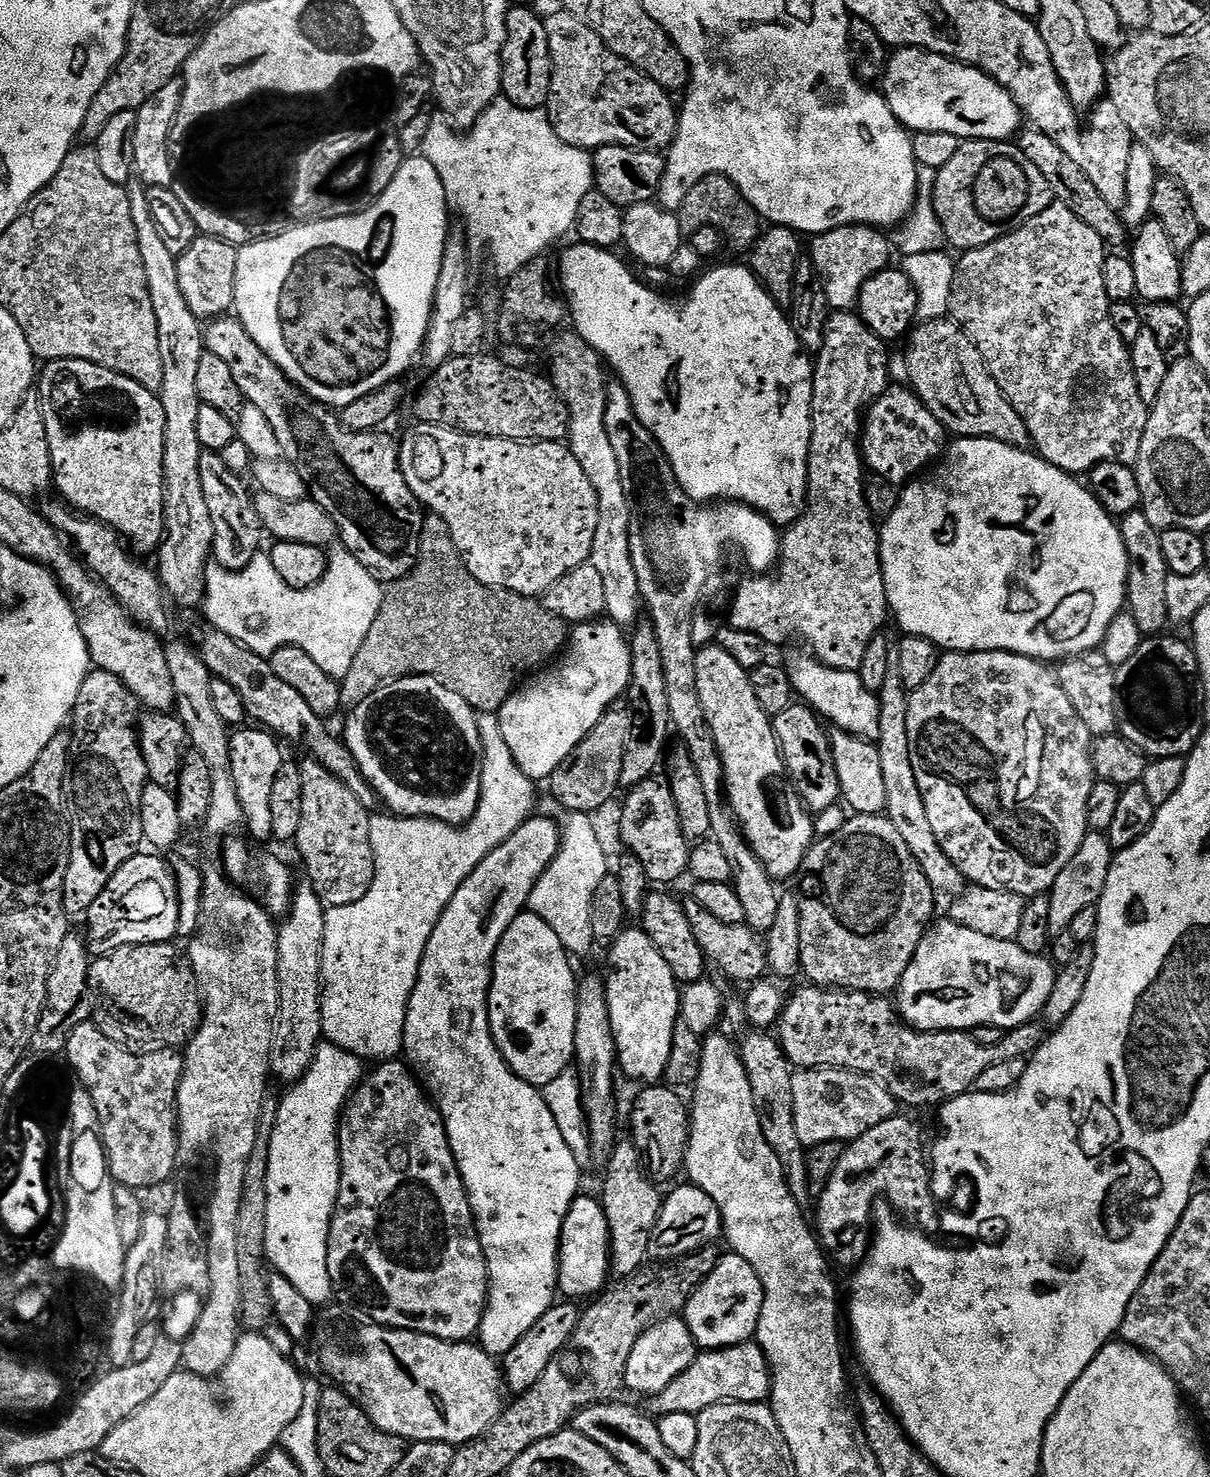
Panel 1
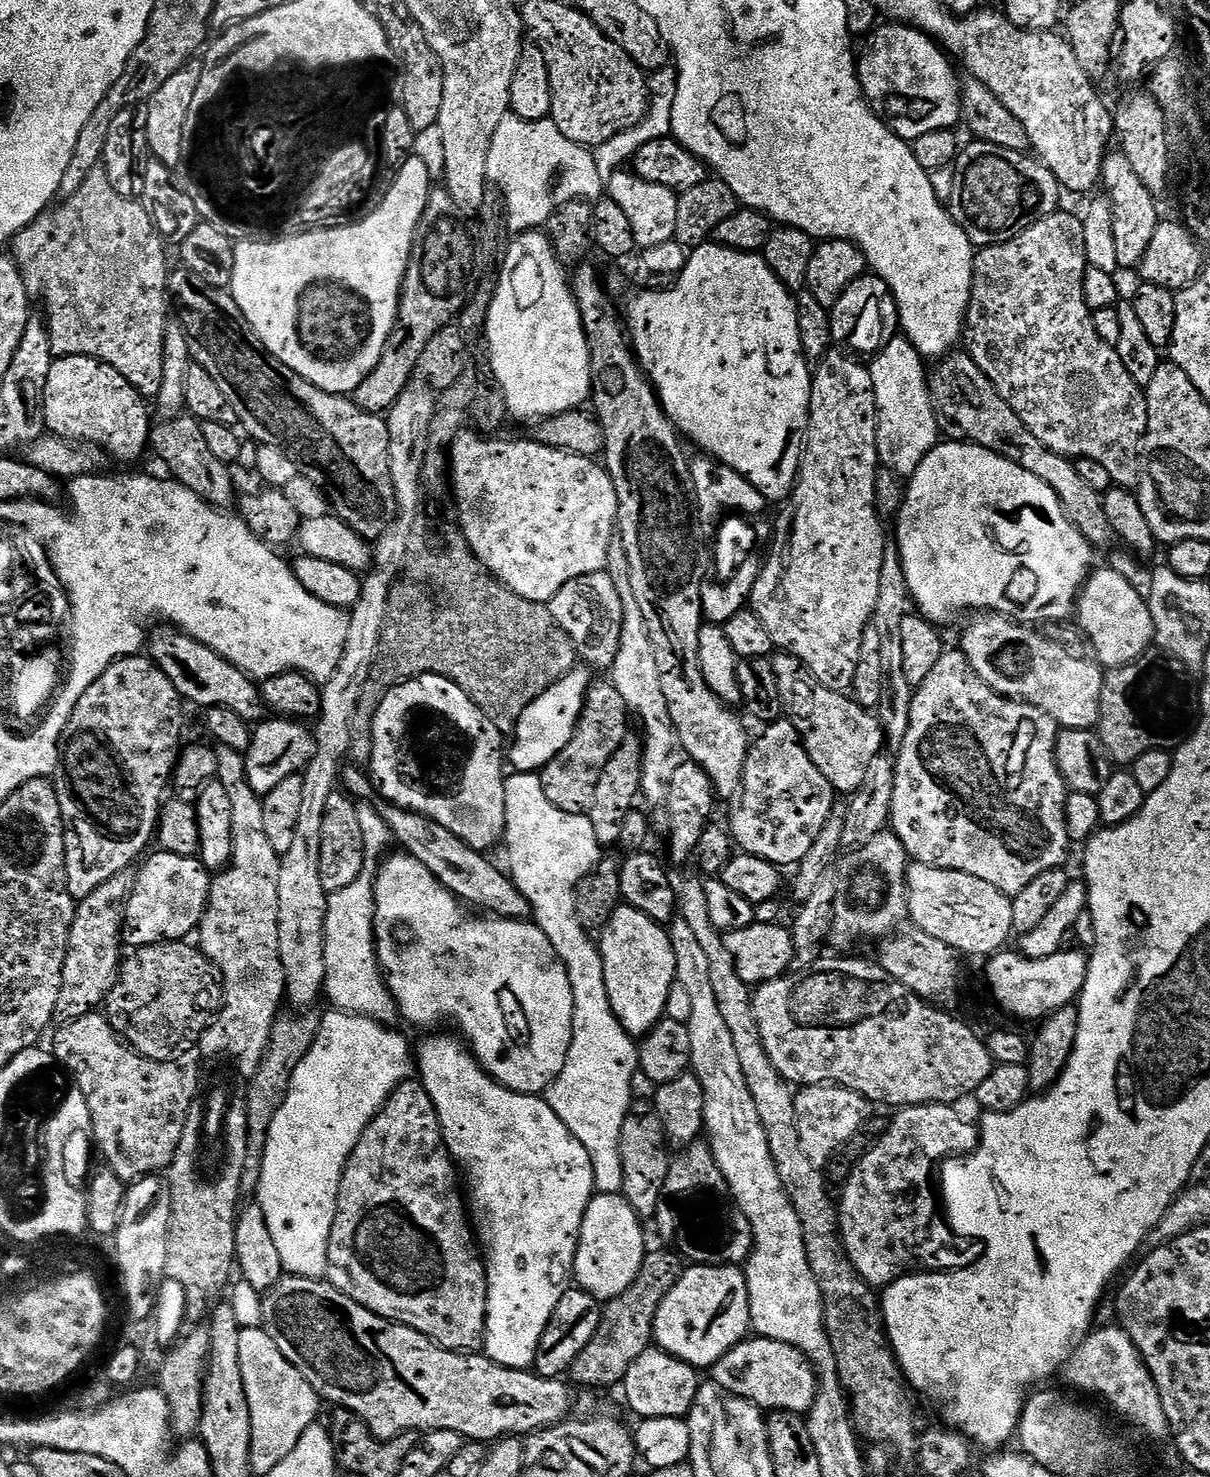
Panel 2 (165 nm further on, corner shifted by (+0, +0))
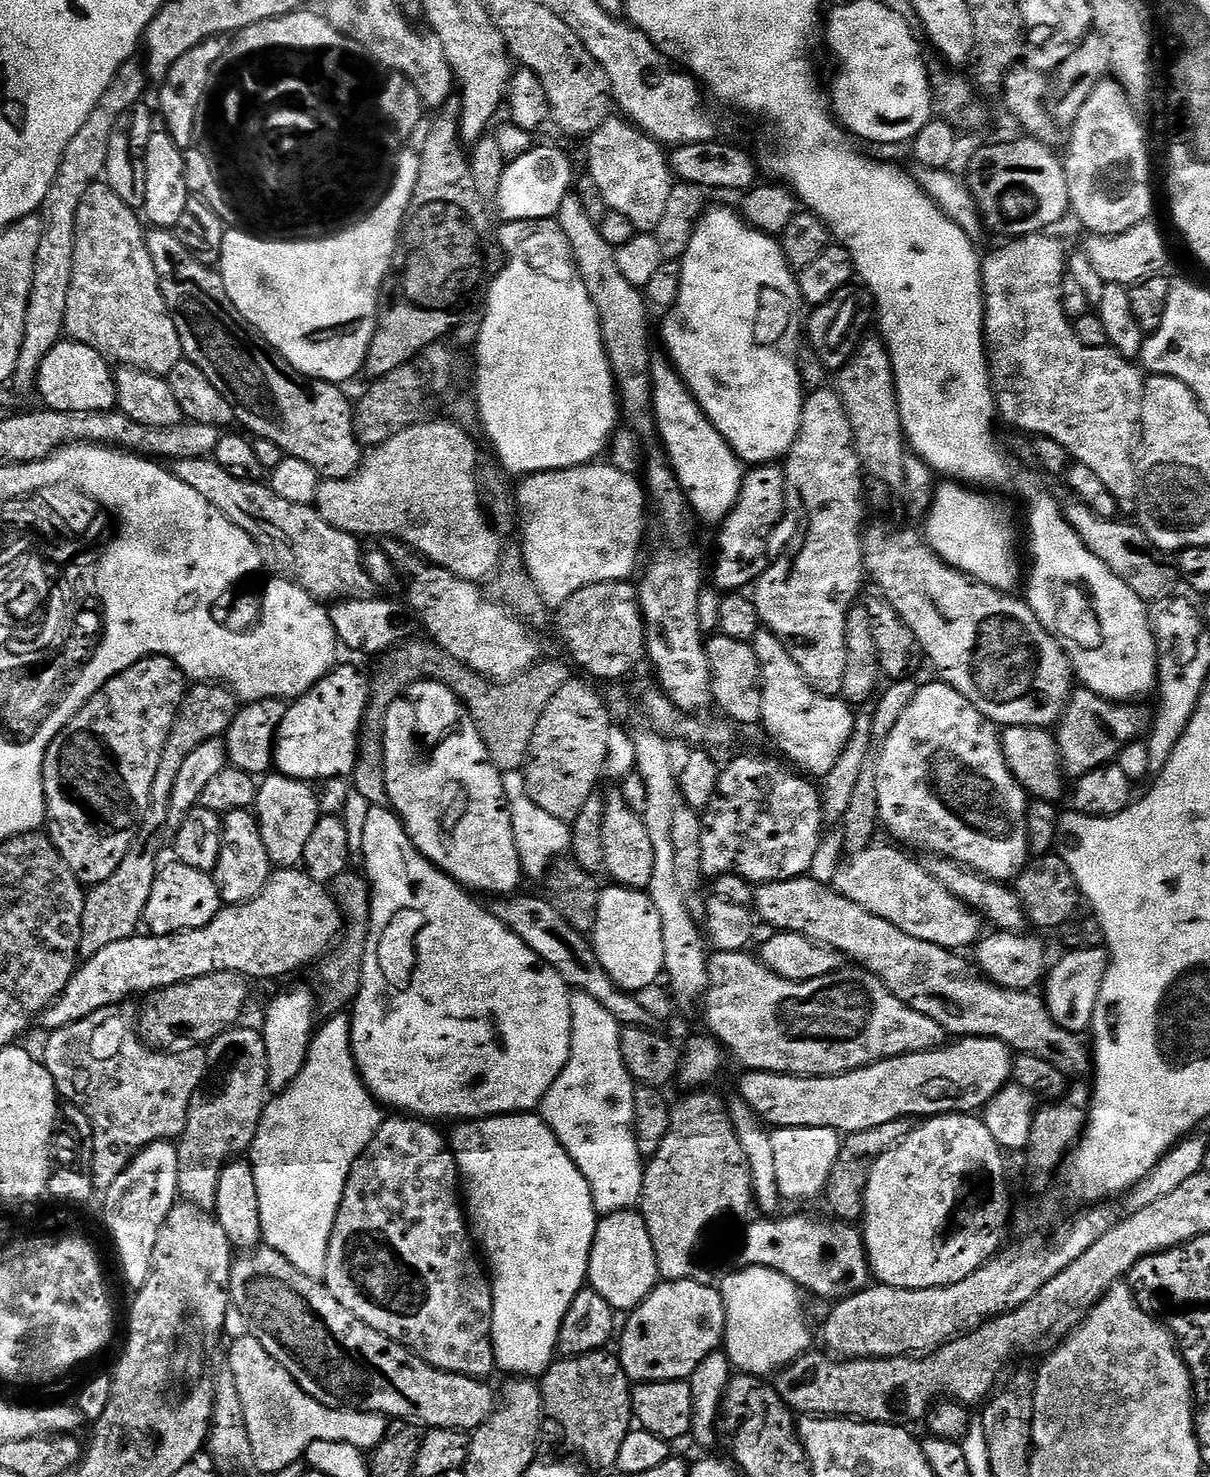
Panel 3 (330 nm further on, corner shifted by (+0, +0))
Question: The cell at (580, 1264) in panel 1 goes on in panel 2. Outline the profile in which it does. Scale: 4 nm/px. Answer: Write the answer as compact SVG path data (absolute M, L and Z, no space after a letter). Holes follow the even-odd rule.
M620 1192L593 1195L582 1218L576 1257L572 1263L574 1280L579 1287L601 1302L622 1294L638 1278L638 1270L646 1255L642 1221Z

